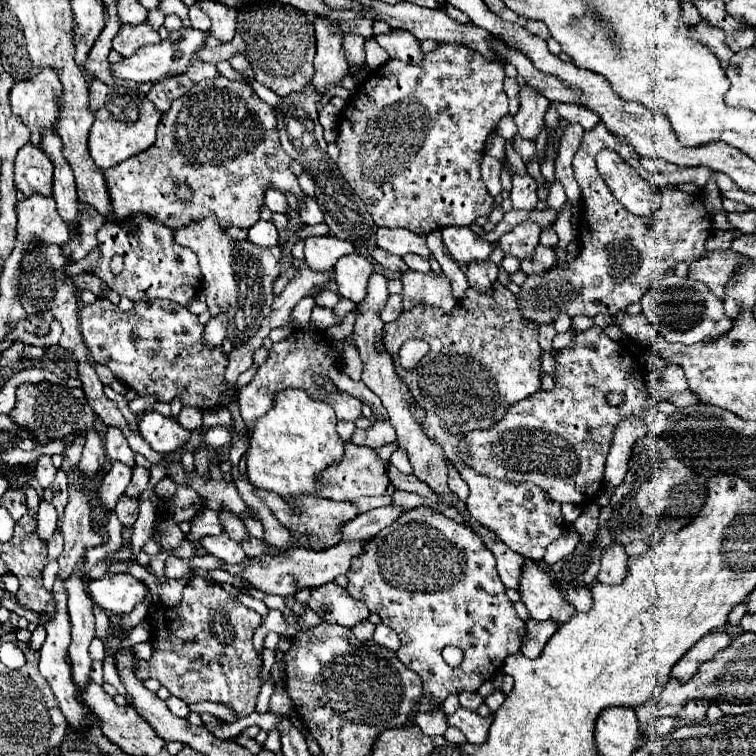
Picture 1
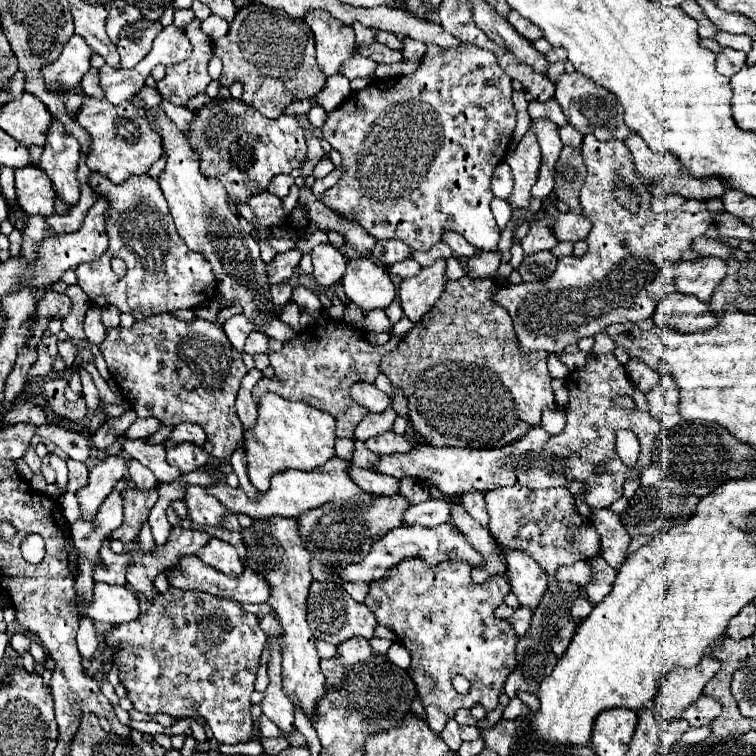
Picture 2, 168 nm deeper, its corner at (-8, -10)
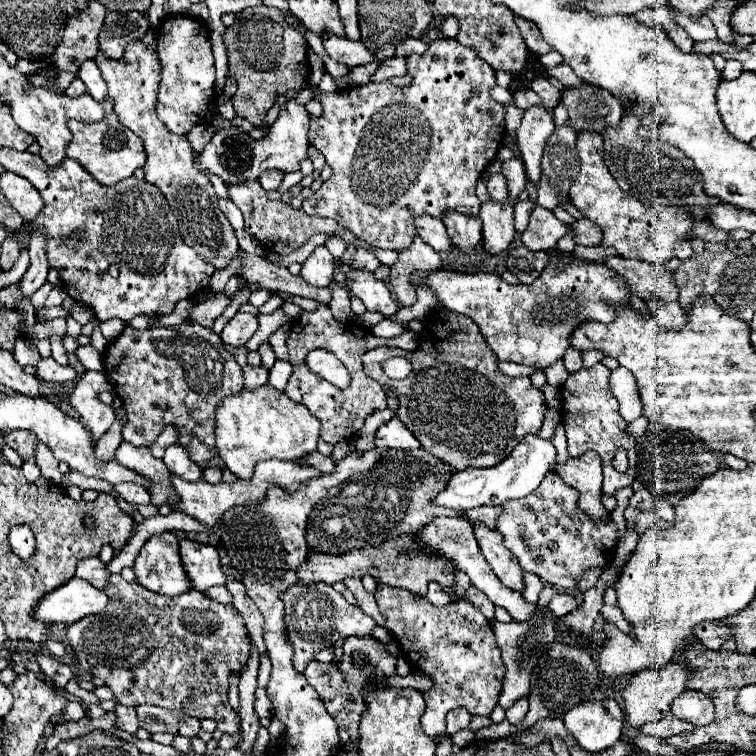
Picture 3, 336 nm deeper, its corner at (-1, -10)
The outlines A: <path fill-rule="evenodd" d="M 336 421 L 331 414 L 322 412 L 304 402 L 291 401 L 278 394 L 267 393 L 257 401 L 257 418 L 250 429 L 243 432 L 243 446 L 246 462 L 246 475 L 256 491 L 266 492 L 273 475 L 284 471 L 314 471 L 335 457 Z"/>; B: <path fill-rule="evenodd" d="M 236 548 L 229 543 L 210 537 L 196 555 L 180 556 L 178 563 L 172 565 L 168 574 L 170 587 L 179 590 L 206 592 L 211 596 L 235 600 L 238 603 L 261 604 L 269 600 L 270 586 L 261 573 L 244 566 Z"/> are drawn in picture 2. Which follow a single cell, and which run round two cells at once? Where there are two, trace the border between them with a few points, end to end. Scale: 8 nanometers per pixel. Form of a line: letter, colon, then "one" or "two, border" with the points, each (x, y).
A: one
B: two, border (194, 555), (208, 566), (214, 567), (227, 575), (236, 576), (242, 573), (245, 567)

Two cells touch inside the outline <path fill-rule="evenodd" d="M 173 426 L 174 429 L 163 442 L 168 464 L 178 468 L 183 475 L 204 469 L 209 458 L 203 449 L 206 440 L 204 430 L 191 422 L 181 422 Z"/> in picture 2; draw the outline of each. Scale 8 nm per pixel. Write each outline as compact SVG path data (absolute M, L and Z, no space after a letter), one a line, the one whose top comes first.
M181 422L181 424L173 425L174 429L170 432L166 441L163 442L165 450L175 448L178 444L189 442L196 444L196 446L204 446L206 440L206 433L198 426L198 424L191 424L191 422Z
M183 442L175 446L175 448L167 449L166 457L168 464L178 468L179 472L184 475L204 469L209 455L207 455L203 447Z

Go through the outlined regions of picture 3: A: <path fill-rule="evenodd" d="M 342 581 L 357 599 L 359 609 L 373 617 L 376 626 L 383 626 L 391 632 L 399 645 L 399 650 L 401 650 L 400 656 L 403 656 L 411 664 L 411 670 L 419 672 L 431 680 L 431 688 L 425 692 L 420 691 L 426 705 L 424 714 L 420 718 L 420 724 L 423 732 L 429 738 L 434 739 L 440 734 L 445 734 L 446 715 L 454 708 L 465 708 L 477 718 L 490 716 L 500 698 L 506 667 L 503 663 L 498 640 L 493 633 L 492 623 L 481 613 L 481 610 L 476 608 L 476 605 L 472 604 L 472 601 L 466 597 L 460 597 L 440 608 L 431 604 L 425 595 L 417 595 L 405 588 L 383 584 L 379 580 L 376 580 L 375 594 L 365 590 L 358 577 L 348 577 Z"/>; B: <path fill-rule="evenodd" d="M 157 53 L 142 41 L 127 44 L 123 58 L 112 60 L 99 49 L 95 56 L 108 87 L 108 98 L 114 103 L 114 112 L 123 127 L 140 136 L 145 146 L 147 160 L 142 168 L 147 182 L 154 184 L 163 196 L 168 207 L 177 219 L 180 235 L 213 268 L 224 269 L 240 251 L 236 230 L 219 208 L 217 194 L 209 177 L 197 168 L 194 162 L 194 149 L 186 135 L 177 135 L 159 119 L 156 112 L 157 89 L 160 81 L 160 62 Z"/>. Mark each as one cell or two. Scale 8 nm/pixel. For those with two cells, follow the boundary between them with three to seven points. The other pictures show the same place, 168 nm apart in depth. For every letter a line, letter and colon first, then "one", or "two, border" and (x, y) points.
A: two, border (374, 594), (374, 599), (385, 626)
B: one

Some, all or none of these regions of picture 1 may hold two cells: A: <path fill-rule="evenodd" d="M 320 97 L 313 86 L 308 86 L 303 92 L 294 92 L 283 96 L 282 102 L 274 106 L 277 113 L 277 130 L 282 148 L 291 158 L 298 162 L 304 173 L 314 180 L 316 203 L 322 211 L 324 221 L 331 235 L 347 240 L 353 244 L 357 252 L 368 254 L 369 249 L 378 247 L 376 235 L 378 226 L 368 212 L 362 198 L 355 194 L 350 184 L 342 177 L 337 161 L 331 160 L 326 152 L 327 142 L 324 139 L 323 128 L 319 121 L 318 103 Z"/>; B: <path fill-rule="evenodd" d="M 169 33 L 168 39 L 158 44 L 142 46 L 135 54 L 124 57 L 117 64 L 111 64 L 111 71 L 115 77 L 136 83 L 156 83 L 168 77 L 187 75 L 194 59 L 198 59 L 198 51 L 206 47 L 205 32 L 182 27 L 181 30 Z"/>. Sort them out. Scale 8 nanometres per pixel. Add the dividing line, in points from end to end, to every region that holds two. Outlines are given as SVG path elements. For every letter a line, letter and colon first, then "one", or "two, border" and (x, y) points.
A: one
B: one

